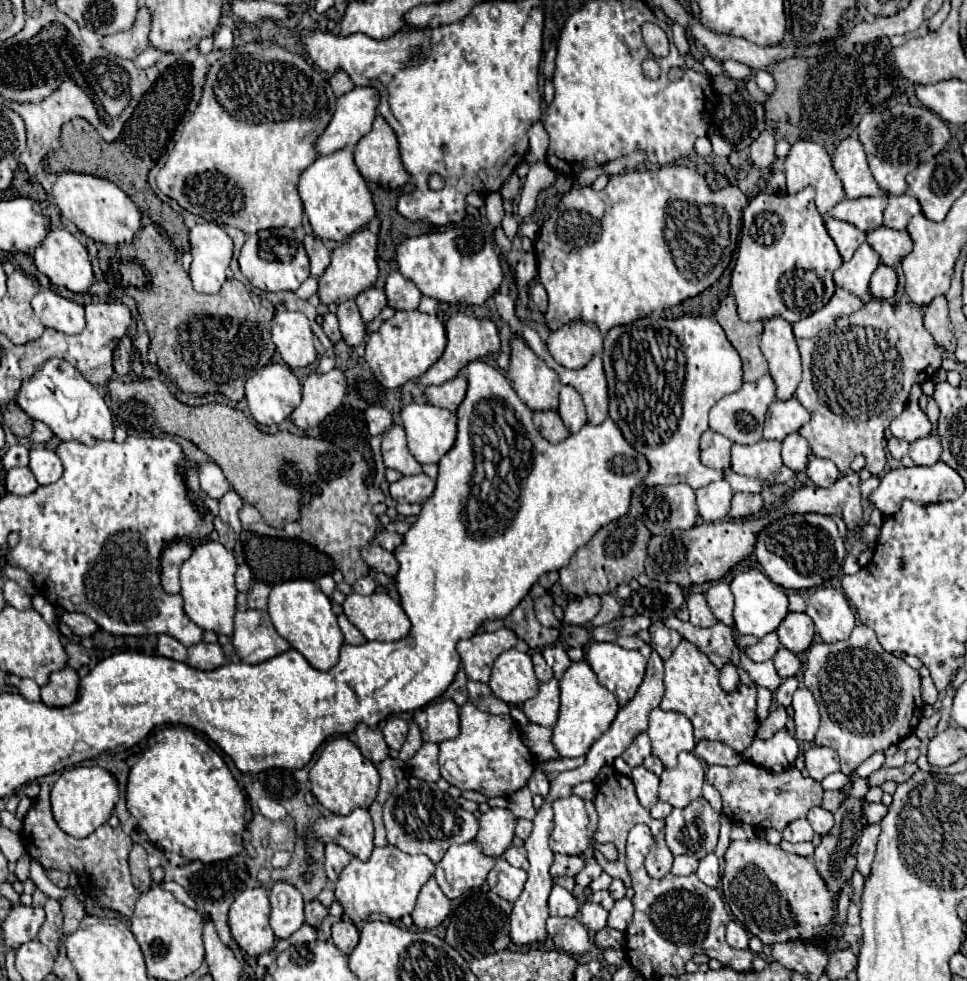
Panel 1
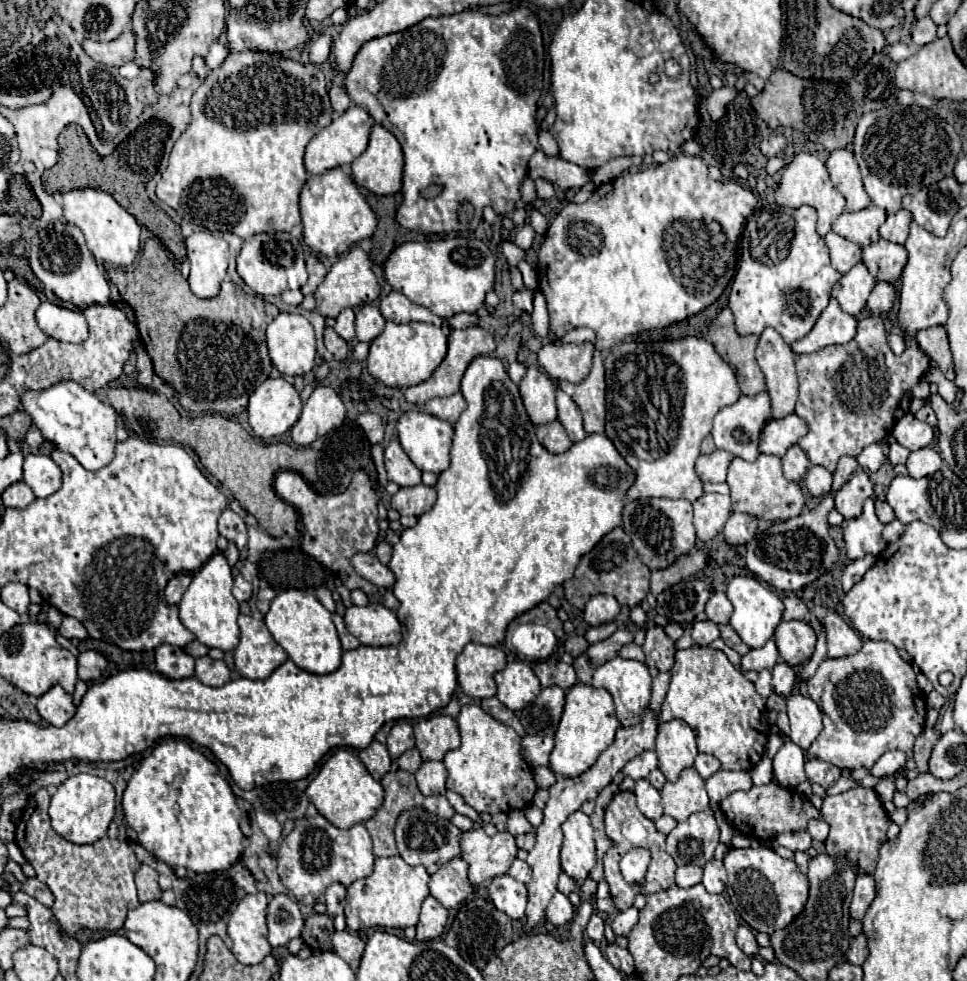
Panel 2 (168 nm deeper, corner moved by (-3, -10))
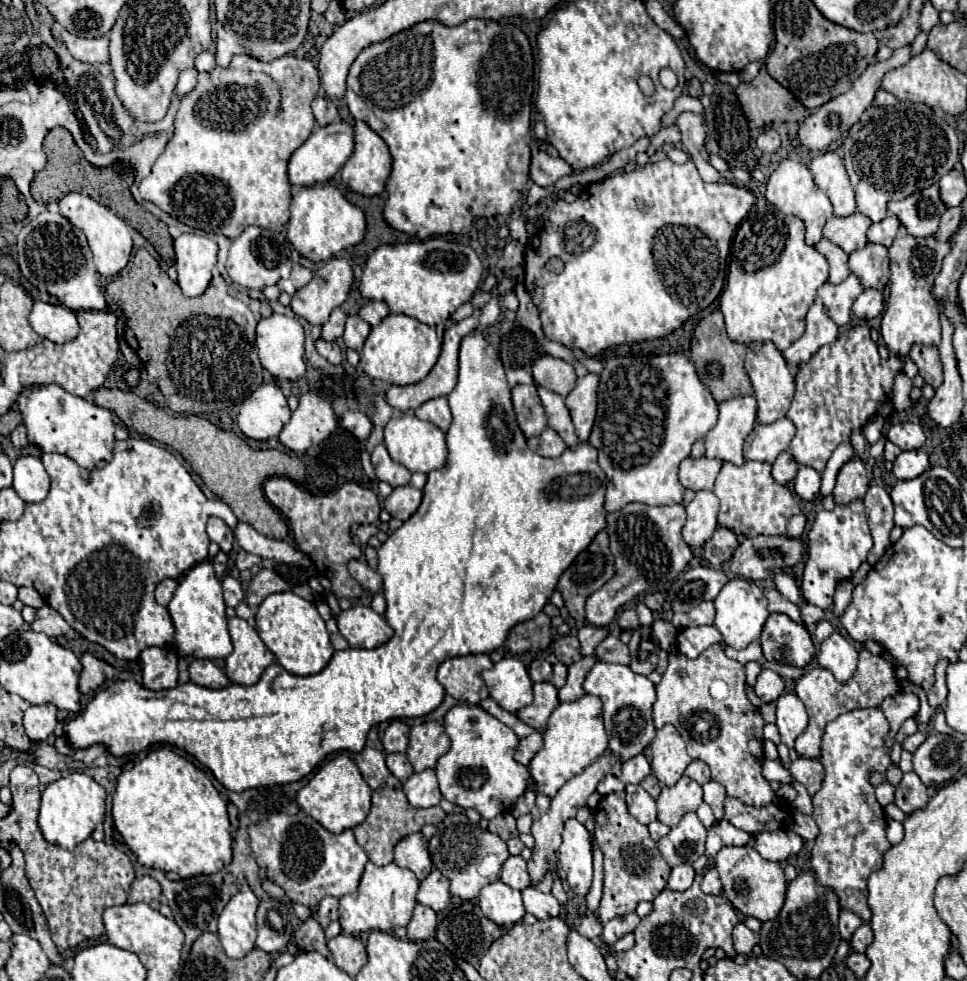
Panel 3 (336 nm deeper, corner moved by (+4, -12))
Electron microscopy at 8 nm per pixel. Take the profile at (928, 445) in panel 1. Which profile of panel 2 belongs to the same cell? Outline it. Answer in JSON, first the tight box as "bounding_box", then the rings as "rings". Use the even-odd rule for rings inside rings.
{"bounding_box":[906,447,942,477],"rings":[[[924,447],[910,453],[906,467],[910,477],[930,477],[942,467],[942,459],[938,451],[934,451],[932,447]]]}

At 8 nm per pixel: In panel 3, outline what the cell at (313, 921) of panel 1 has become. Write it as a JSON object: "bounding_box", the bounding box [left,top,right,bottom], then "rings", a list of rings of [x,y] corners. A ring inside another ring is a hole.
{"bounding_box":[295,917,329,957],"rings":[[[309,917],[297,931],[295,931],[295,945],[301,951],[317,951],[325,957],[329,957],[327,939],[323,933],[323,927],[317,923],[317,919]]]}

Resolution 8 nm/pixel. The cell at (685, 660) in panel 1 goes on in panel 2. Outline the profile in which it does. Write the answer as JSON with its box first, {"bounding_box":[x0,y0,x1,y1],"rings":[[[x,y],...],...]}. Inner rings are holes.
{"bounding_box":[660,647,768,771],"rings":[[[706,647],[676,651],[670,687],[660,711],[660,721],[672,719],[684,719],[696,733],[698,751],[718,757],[722,769],[748,771],[764,755],[768,739],[766,699],[756,693],[754,683],[750,683],[722,651]]]}

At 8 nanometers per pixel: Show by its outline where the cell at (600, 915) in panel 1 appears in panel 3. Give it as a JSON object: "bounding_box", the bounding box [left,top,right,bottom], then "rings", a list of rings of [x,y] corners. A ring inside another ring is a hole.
{"bounding_box":[577,915,603,941],"rings":[[[587,915],[587,917],[581,919],[581,923],[579,923],[577,929],[579,929],[579,933],[581,933],[583,937],[587,937],[587,939],[591,939],[591,941],[599,941],[603,925],[597,921],[597,917]]]}

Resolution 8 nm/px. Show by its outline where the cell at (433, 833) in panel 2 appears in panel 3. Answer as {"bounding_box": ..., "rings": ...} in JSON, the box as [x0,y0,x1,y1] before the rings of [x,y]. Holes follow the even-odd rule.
{"bounding_box":[393,833,433,881],"rings":[[[413,833],[411,837],[405,837],[403,841],[397,843],[393,863],[399,867],[405,867],[405,869],[411,869],[419,881],[431,873],[431,869],[433,869],[431,857],[427,853],[421,833]]]}

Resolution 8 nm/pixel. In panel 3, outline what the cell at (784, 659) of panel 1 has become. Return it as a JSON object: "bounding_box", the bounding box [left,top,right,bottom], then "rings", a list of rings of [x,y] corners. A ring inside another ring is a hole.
{"bounding_box":[753,669,785,703],"rings":[[[763,669],[759,673],[753,689],[755,689],[755,693],[757,693],[759,699],[763,699],[765,703],[771,703],[771,701],[775,701],[783,693],[785,683],[783,683],[783,679],[775,671]]]}

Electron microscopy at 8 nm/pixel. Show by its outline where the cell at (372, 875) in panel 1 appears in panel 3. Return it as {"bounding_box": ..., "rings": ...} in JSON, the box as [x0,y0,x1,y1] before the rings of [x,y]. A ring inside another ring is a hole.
{"bounding_box":[339,861,419,937],"rings":[[[369,861],[365,865],[365,873],[361,877],[357,891],[345,895],[339,901],[339,923],[343,927],[343,933],[357,937],[365,931],[375,931],[375,929],[391,931],[399,925],[407,925],[411,921],[413,907],[417,905],[415,901],[417,889],[419,889],[419,881],[415,873],[411,873],[409,869],[403,869],[395,863],[379,867]]]}

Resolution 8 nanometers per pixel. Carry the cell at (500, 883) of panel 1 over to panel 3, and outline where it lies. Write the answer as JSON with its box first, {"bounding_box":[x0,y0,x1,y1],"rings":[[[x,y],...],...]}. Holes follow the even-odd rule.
{"bounding_box":[479,881,525,929],"rings":[[[503,881],[489,883],[481,889],[479,907],[491,921],[505,929],[521,921],[521,917],[525,915],[521,893],[517,889],[511,889]]]}

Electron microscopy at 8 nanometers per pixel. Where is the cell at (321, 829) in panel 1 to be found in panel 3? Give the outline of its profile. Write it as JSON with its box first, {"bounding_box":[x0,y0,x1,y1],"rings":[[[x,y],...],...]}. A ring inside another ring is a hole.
{"bounding_box":[249,811,369,915],"rings":[[[303,811],[297,815],[275,813],[257,821],[249,825],[249,837],[257,865],[267,871],[267,879],[277,883],[293,903],[307,905],[313,915],[323,897],[331,895],[341,899],[353,893],[359,887],[363,867],[369,861],[351,829],[333,835]]]}

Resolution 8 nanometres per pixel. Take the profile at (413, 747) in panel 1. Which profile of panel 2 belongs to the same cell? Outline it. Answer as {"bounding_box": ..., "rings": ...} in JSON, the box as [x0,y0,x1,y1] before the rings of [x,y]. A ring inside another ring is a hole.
{"bounding_box":[398,747,422,773],"rings":[[[414,747],[414,749],[410,749],[410,751],[406,751],[406,753],[402,753],[400,757],[398,757],[398,767],[400,769],[404,769],[404,771],[410,771],[410,773],[414,773],[418,767],[420,767],[420,763],[422,763],[422,757],[420,757],[420,751]]]}

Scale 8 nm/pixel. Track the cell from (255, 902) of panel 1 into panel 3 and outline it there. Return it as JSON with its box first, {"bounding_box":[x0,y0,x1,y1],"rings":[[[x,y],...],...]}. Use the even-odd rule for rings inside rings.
{"bounding_box":[219,891,259,959],"rings":[[[241,891],[231,897],[219,915],[219,941],[231,959],[245,957],[255,947],[257,925],[255,911],[259,899],[253,891]]]}

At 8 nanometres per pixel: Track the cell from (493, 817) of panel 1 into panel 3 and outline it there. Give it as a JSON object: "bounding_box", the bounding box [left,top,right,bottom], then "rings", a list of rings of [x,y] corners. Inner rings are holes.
{"bounding_box":[427,813,509,901],"rings":[[[465,813],[445,815],[443,821],[437,825],[435,835],[429,839],[427,851],[431,855],[433,867],[449,879],[451,895],[457,895],[463,901],[475,899],[481,887],[497,881],[501,865],[509,857],[507,843],[499,835],[481,829],[477,823],[471,823]]]}

